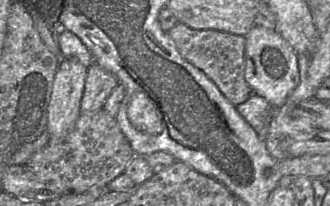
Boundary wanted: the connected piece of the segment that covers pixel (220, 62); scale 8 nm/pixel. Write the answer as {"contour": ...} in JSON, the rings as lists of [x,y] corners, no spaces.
{"contour":[[[178,23],[168,32],[184,59],[203,71],[236,107],[246,102],[252,89],[245,79],[245,37],[217,30],[192,29]]]}

